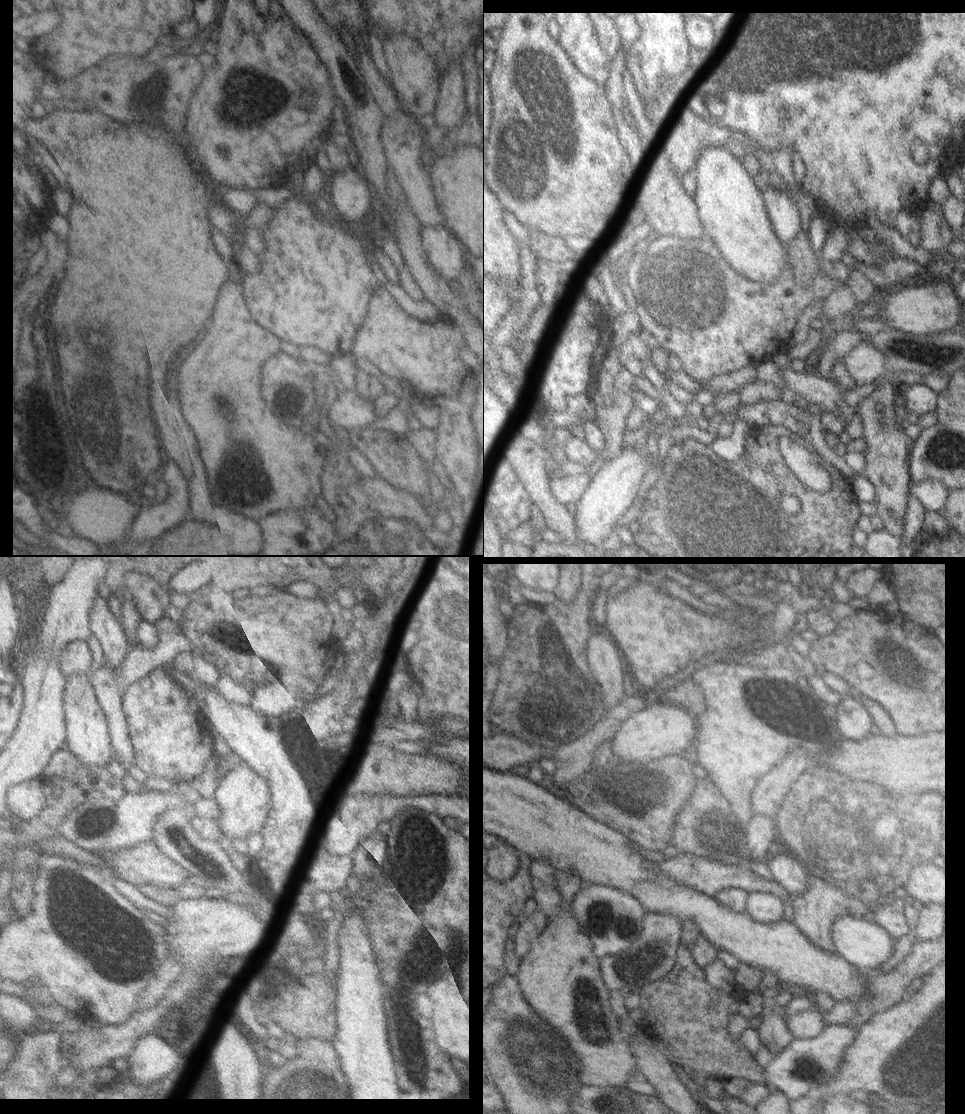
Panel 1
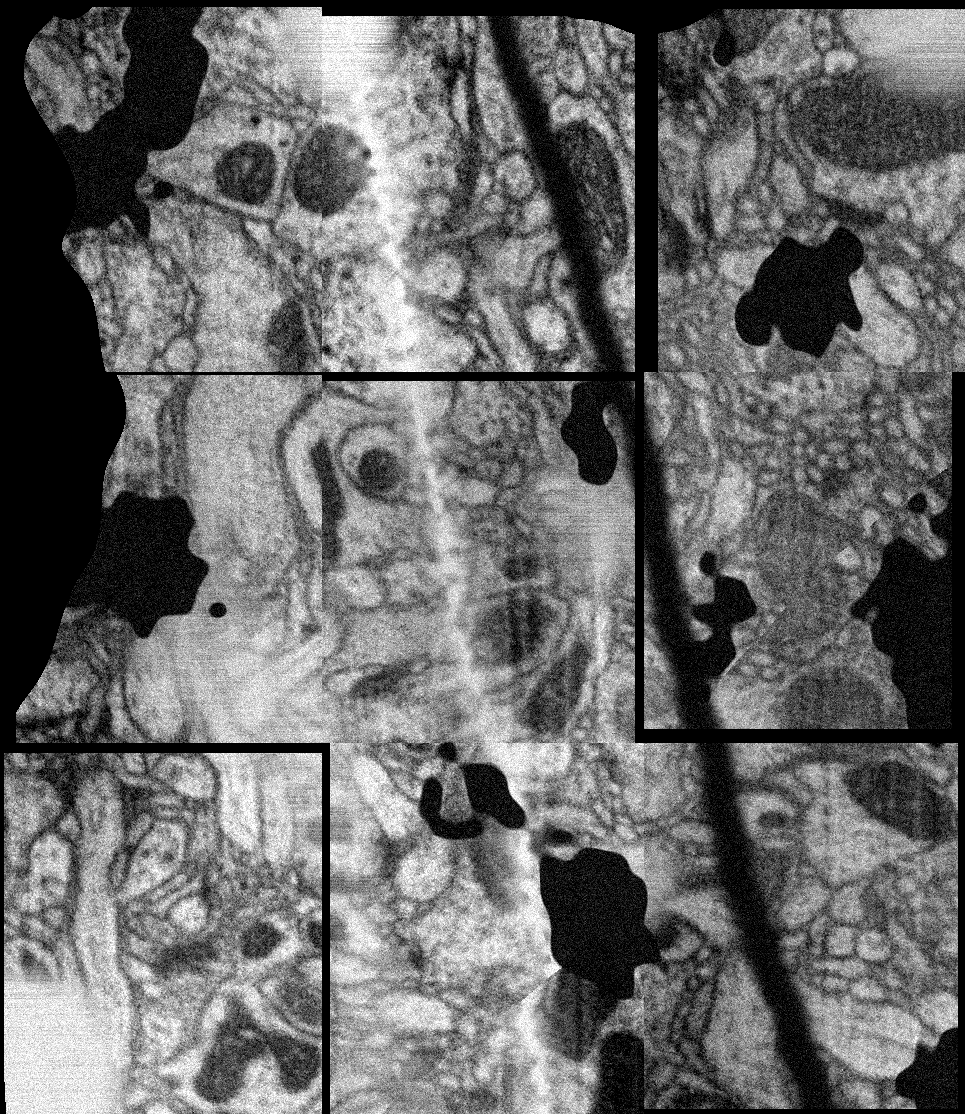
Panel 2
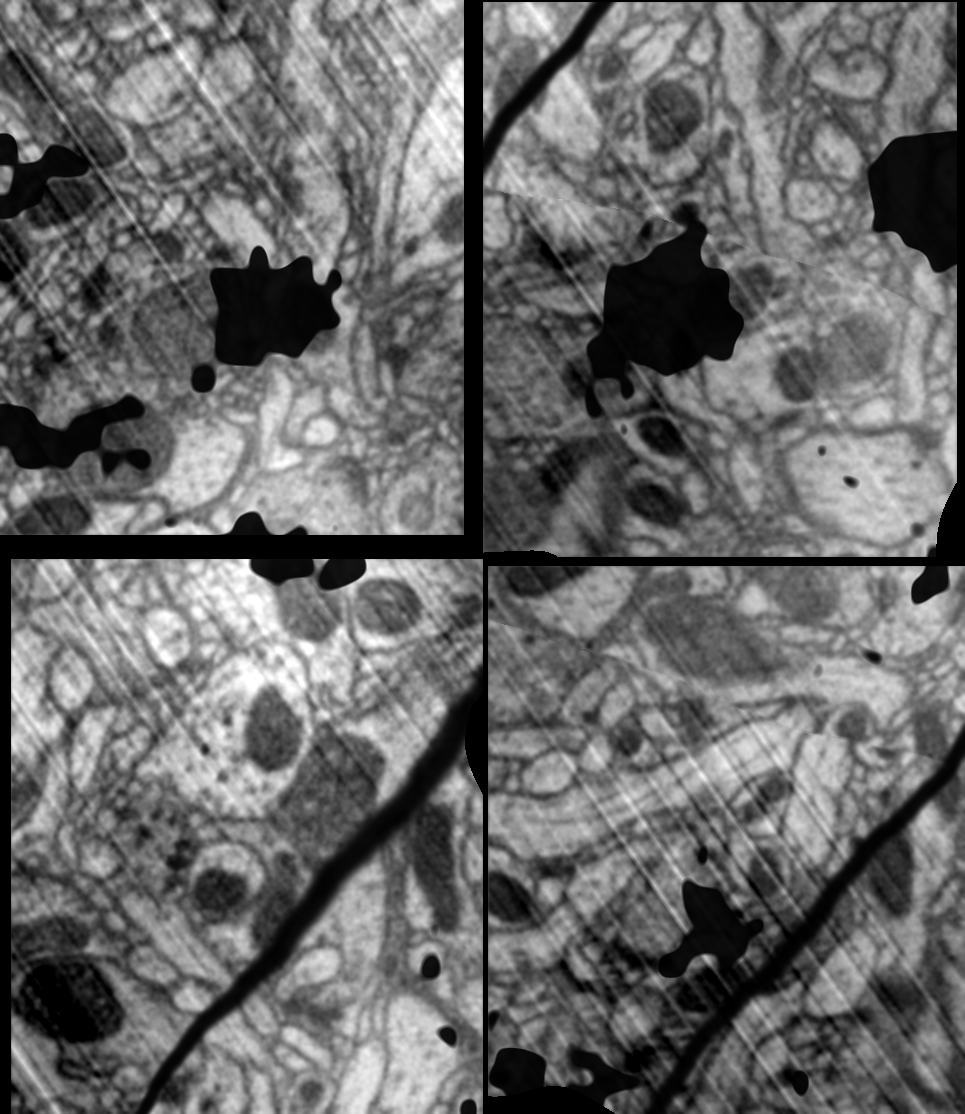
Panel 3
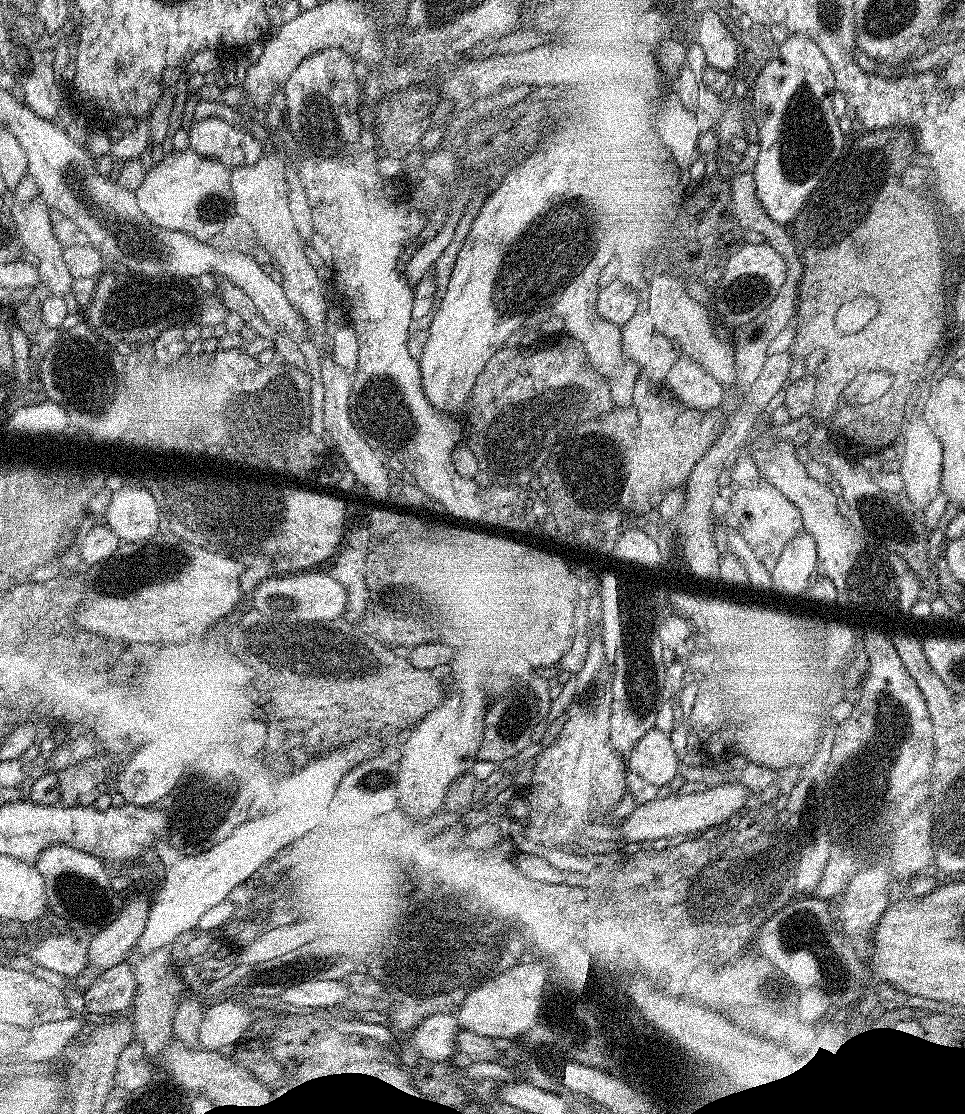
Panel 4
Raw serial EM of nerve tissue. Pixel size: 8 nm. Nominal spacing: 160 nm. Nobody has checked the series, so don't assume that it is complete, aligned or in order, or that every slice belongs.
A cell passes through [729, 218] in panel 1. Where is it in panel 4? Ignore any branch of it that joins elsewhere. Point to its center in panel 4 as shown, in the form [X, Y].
[194, 195]

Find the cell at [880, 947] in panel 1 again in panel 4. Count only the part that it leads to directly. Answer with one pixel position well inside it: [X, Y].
[158, 764]

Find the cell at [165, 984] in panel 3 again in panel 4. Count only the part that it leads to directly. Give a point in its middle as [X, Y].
[658, 358]

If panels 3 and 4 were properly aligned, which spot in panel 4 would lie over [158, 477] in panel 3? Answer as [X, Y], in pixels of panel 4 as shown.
[273, 533]

